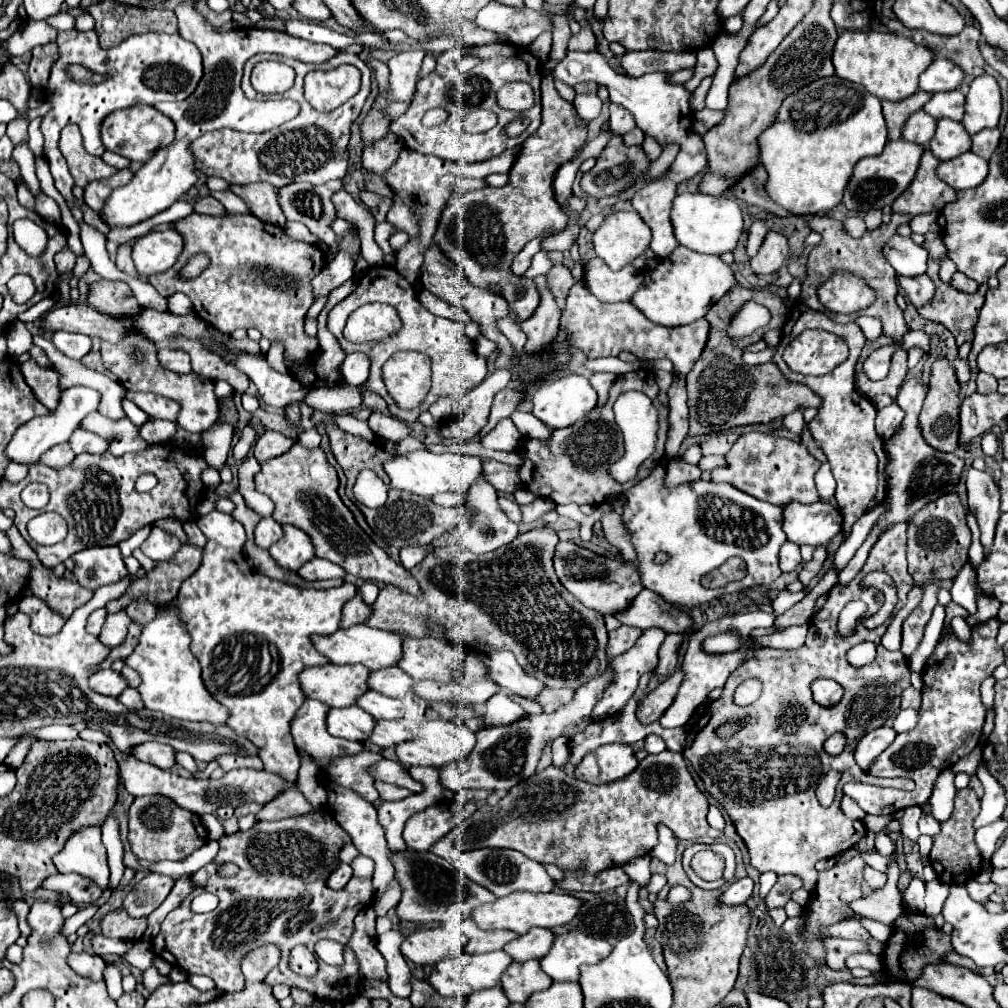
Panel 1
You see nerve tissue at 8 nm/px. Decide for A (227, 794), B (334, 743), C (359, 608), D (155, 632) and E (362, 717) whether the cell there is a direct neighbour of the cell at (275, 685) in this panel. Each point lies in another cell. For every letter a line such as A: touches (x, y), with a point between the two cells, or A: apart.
A: touches (275, 773)
B: touches (290, 730)
C: touches (342, 609)
D: touches (197, 660)
E: apart

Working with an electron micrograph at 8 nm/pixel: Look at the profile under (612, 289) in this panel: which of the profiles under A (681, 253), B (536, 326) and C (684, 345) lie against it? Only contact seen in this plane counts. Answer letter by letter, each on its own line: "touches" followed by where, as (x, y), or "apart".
A: touches (640, 286)
B: apart
C: touches (599, 299)

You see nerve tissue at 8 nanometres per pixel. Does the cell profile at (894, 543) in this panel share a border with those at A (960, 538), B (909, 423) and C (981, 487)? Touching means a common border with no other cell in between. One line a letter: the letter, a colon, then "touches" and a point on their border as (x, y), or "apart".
A: touches (906, 556)
B: touches (875, 543)
C: apart

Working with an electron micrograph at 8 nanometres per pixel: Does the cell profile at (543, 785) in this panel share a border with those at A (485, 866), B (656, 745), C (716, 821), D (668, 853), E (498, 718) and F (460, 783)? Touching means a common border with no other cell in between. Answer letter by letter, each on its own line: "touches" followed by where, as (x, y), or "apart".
A: touches (510, 849)
B: touches (657, 753)
C: touches (710, 824)
D: touches (657, 835)
E: apart
F: touches (520, 781)

